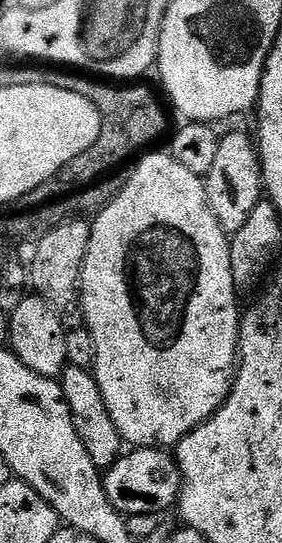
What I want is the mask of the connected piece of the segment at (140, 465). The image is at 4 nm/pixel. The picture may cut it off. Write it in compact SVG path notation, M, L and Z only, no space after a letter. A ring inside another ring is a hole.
M133 449L122 454L103 475L103 486L107 501L122 516L149 515L160 507L174 506L179 494L179 479L175 474L175 463L161 449Z

